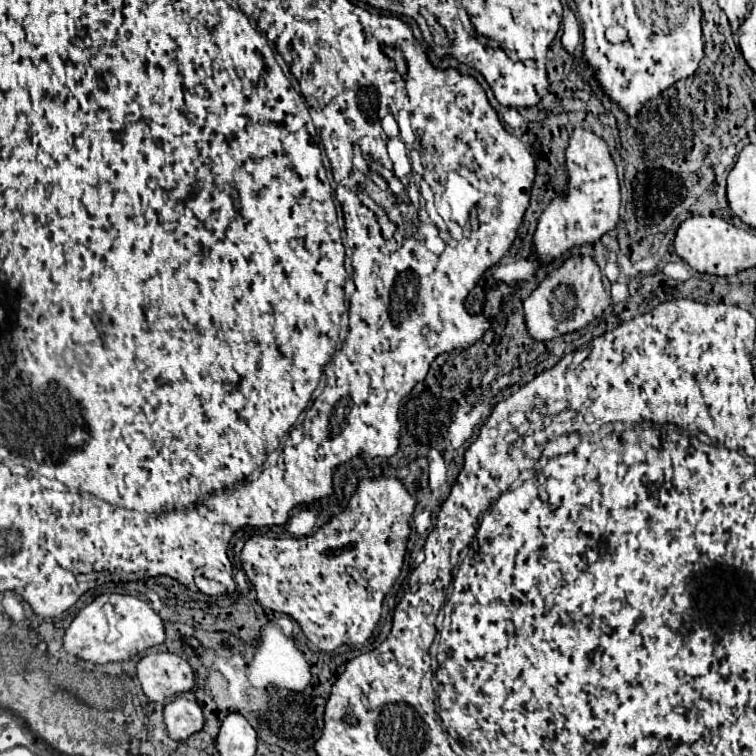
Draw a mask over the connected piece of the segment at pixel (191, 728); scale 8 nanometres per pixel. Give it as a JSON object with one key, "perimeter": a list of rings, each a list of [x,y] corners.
{"perimeter":[[[177,697],[171,703],[163,707],[163,721],[167,727],[167,733],[173,741],[185,741],[193,733],[203,729],[203,711],[199,703],[191,697]]]}

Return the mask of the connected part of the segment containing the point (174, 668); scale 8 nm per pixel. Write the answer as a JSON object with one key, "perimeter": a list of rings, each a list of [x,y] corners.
{"perimeter":[[[149,653],[137,663],[137,679],[149,701],[169,701],[193,689],[193,669],[173,653]]]}

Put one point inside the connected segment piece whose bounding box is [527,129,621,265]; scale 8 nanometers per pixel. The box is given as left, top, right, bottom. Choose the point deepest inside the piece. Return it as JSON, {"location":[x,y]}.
{"location":[589,208]}

